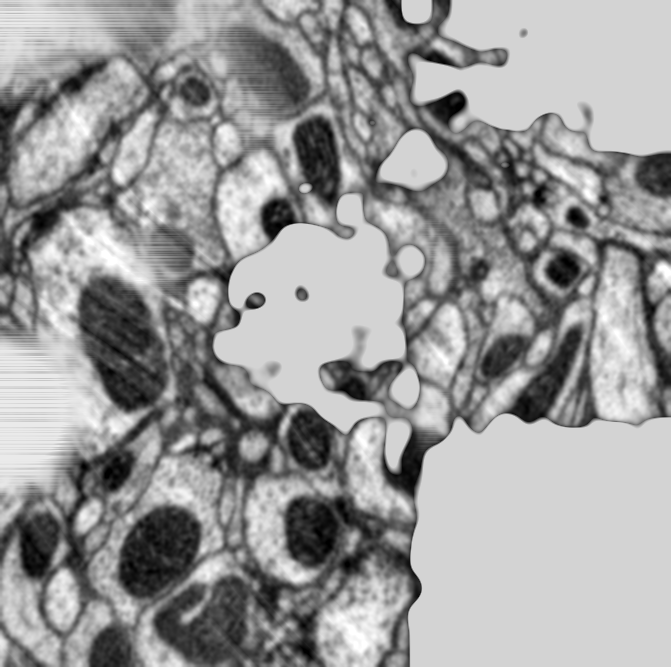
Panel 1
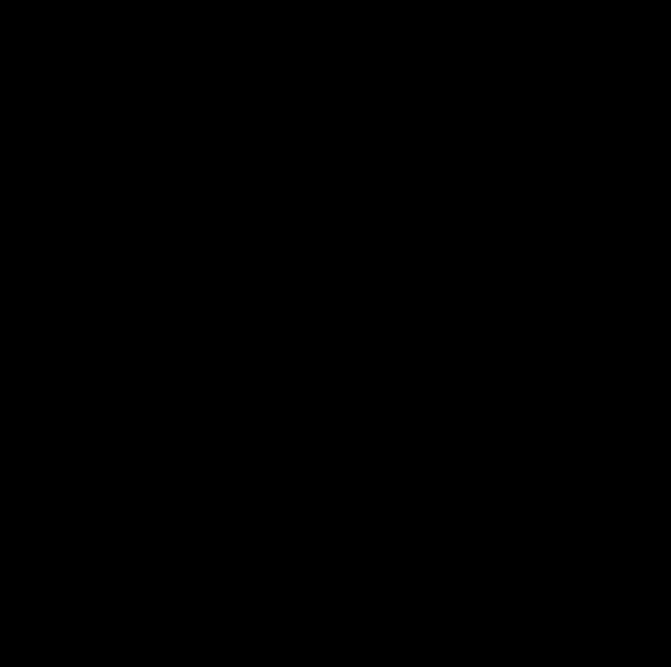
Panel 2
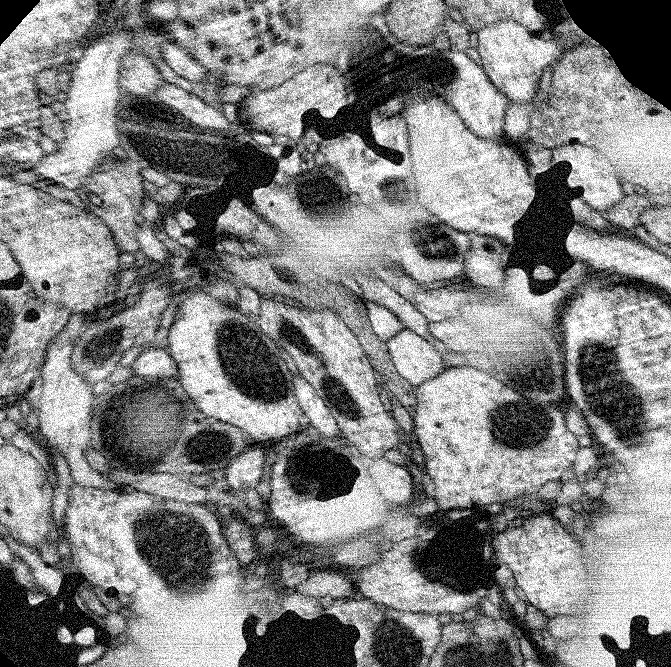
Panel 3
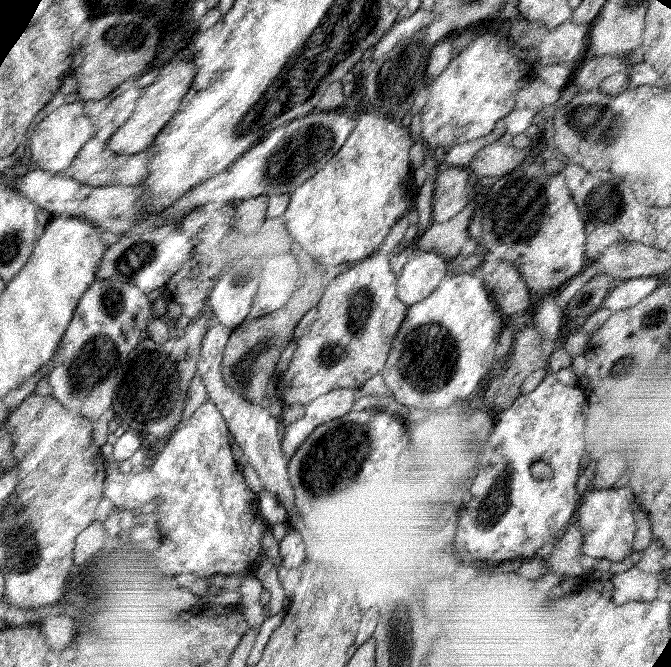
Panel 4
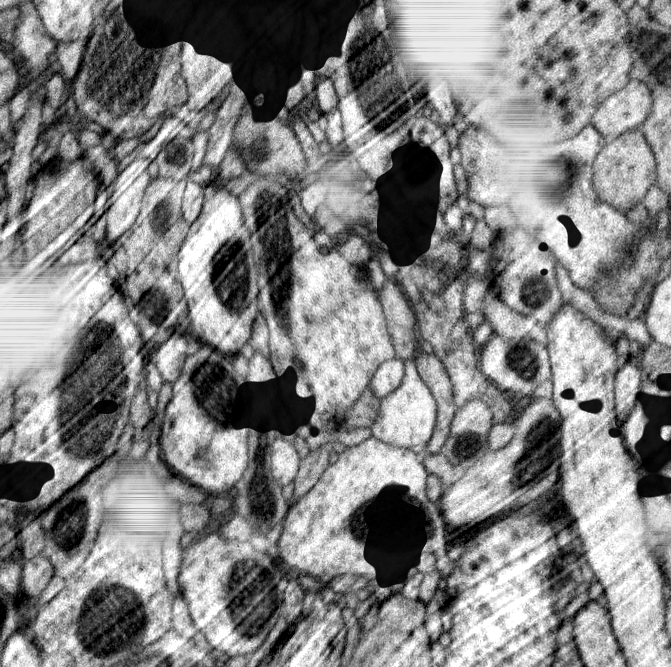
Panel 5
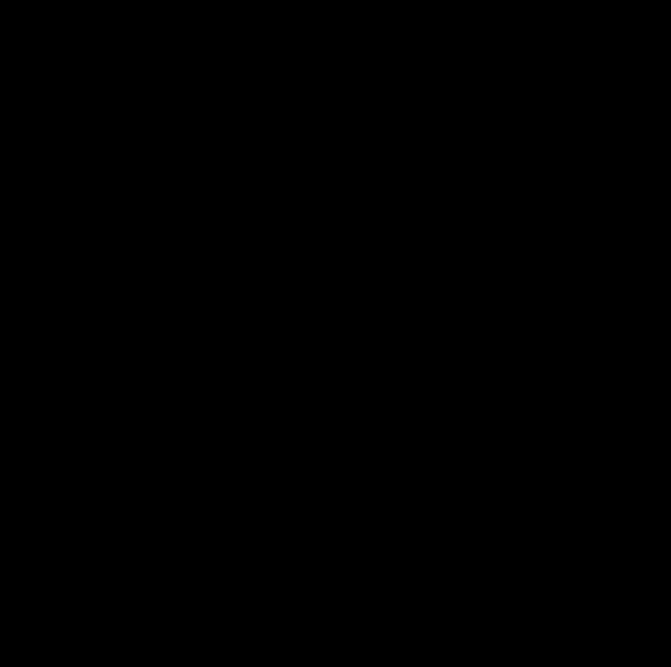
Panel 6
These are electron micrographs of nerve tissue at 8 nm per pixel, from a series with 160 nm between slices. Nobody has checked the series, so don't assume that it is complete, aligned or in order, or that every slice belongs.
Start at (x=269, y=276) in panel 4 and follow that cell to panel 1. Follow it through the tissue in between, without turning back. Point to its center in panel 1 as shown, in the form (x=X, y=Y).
(x=437, y=352)

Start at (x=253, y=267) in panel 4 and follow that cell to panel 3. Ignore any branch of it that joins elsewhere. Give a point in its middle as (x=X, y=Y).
(x=384, y=322)

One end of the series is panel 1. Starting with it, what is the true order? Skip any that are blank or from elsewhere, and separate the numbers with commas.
1, 5, 3, 4

